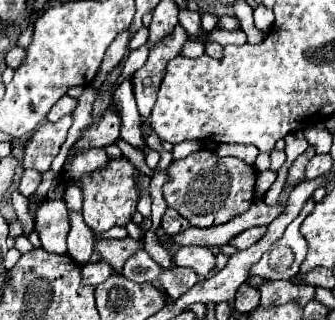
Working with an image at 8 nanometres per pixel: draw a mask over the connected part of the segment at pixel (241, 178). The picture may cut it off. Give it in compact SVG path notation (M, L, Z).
M207 149L195 151L185 159L175 159L167 167L167 175L169 179L163 185L165 203L177 209L179 215L195 227L223 225L245 213L255 197L255 167L249 167L235 157L217 157Z

